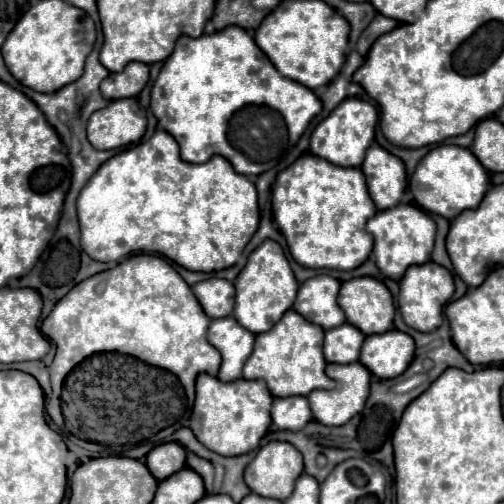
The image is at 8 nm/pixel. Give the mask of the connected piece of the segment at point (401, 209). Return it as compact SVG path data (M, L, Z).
M398 204L394 208L376 212L368 224L366 230L374 236L374 258L378 270L390 278L400 280L408 266L414 264L426 264L430 260L434 238L436 238L436 222L420 208L410 204Z

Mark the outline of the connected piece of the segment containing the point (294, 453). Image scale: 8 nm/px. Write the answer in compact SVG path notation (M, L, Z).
M268 442L246 466L244 480L258 496L286 500L302 470L302 454L292 444Z

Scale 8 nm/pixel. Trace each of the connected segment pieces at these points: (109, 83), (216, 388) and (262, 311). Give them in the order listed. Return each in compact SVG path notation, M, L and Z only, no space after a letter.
M130 62L122 72L110 74L100 84L100 92L106 100L136 98L148 82L148 66L142 62Z
M200 374L196 380L196 402L190 416L190 430L208 450L220 456L240 456L258 448L260 438L268 432L272 396L260 380L220 382L210 374Z
M264 240L250 256L244 266L244 270L238 274L234 280L236 286L236 306L234 306L234 318L238 324L242 324L246 330L254 334L268 332L286 310L292 308L296 292L298 292L298 282L292 274L292 268L280 248L278 242L274 240Z

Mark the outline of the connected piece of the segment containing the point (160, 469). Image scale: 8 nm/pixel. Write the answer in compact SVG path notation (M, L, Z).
M174 442L160 444L146 456L146 466L156 480L164 480L166 476L172 476L186 466L186 450Z

